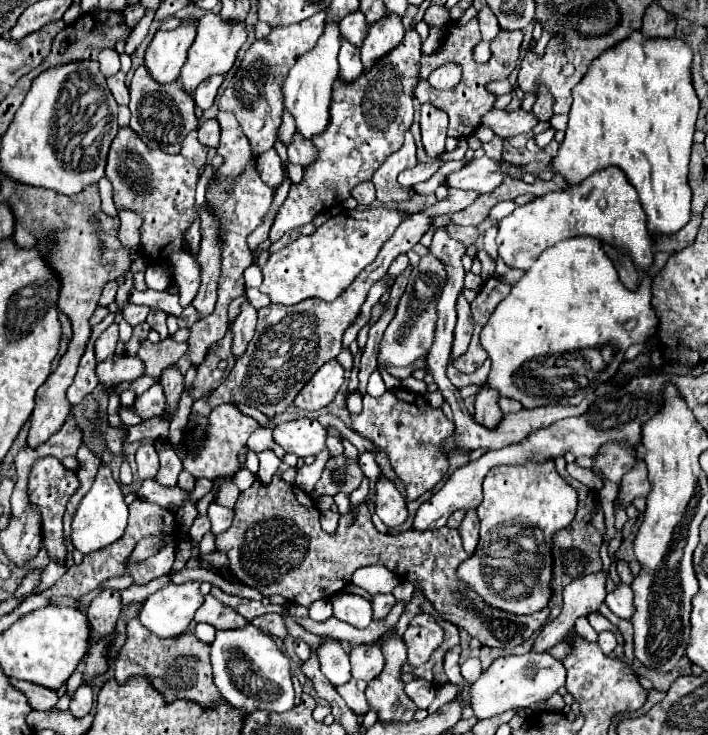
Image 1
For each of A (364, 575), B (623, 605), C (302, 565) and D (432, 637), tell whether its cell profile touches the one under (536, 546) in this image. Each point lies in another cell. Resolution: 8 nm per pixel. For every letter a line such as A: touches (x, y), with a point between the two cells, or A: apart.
A: apart
B: apart
C: touches (489, 603)
D: apart

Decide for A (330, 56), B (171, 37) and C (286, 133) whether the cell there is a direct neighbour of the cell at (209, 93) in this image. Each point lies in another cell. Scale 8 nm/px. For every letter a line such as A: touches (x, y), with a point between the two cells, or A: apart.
A: apart
B: apart
C: apart

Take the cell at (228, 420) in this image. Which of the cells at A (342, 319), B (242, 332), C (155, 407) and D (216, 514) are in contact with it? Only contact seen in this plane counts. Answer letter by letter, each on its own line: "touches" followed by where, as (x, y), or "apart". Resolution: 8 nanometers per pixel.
A: touches (225, 402)
B: apart
C: apart
D: apart

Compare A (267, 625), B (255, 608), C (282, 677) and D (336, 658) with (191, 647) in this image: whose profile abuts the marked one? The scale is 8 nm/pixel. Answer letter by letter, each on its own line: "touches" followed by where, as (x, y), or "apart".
A: apart
B: apart
C: touches (216, 686)
D: apart

